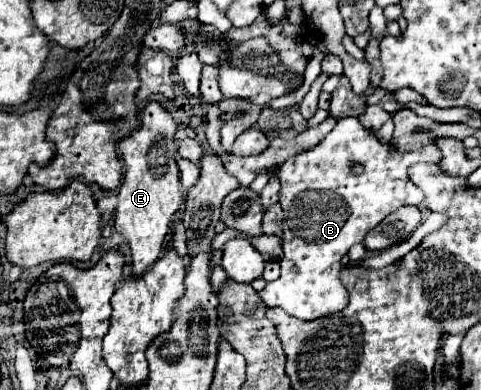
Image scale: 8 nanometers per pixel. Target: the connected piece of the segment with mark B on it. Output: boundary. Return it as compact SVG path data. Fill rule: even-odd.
M340 118L334 130L320 144L280 164L280 174L278 174L282 184L280 204L284 210L284 236L282 236L284 258L280 260L282 274L274 282L266 284L266 288L260 292L260 298L268 306L280 306L288 314L300 320L314 320L314 318L340 312L348 304L348 292L338 278L342 268L340 258L354 244L362 242L364 236L384 220L384 216L398 210L400 206L408 206L408 204L418 206L424 194L416 194L416 186L408 178L408 168L414 162L438 162L438 160L440 160L440 152L436 144L429 144L412 152L400 153L392 144L382 144L370 130L366 130L360 124L358 118ZM354 162L360 162L364 166L364 172L360 176L350 174L350 164Z

